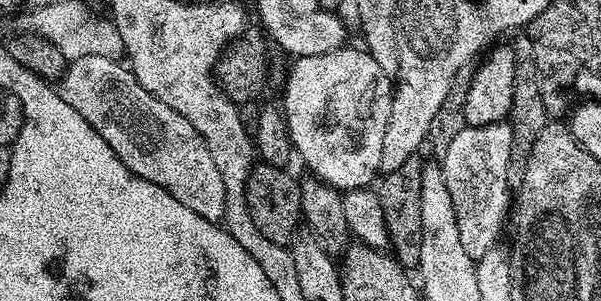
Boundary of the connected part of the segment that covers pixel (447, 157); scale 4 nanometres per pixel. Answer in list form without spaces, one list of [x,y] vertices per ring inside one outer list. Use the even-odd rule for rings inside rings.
[[[507,121],[466,126],[441,155],[442,175],[456,211],[460,244],[475,262],[499,243],[504,222],[510,214],[512,188],[508,186],[508,178],[512,174],[511,142],[511,126]]]

